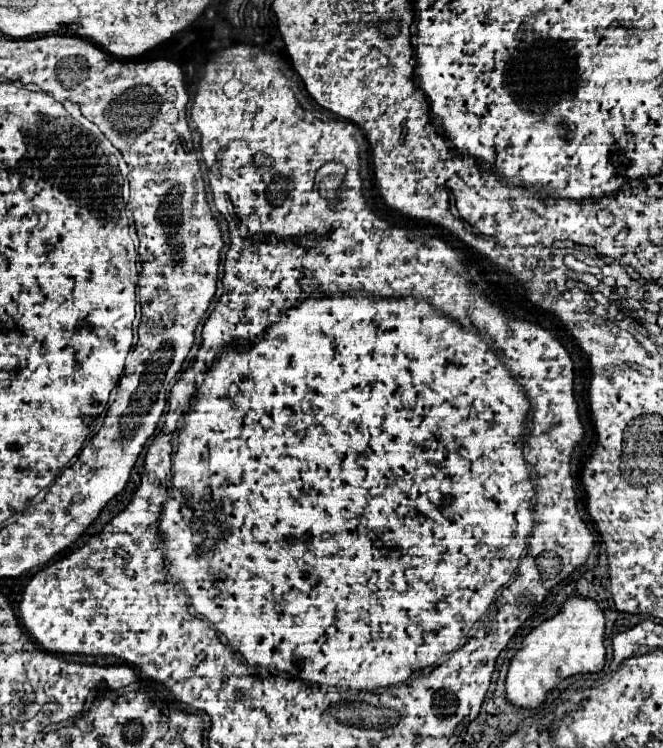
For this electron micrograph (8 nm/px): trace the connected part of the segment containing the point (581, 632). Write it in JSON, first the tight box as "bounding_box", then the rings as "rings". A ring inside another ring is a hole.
{"bounding_box":[505,598,605,710],"rings":[[[571,598],[561,612],[545,620],[529,636],[525,636],[519,652],[509,662],[505,680],[505,698],[517,708],[535,710],[557,684],[575,674],[595,674],[605,666],[605,616],[593,600]]]}

